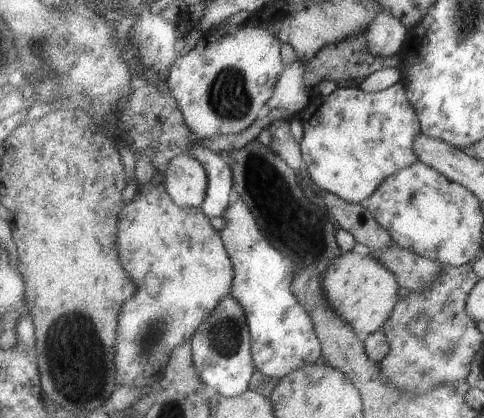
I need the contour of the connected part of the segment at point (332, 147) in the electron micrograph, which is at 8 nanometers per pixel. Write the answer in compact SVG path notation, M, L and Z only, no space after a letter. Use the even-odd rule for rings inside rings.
M404 80L373 94L367 94L356 85L349 88L338 86L329 96L315 93L312 99L313 102L309 102L301 112L305 138L300 143L303 160L316 188L337 194L339 198L345 198L349 202L364 204L389 176L419 161L415 152L415 140L422 134L421 122L407 98Z

